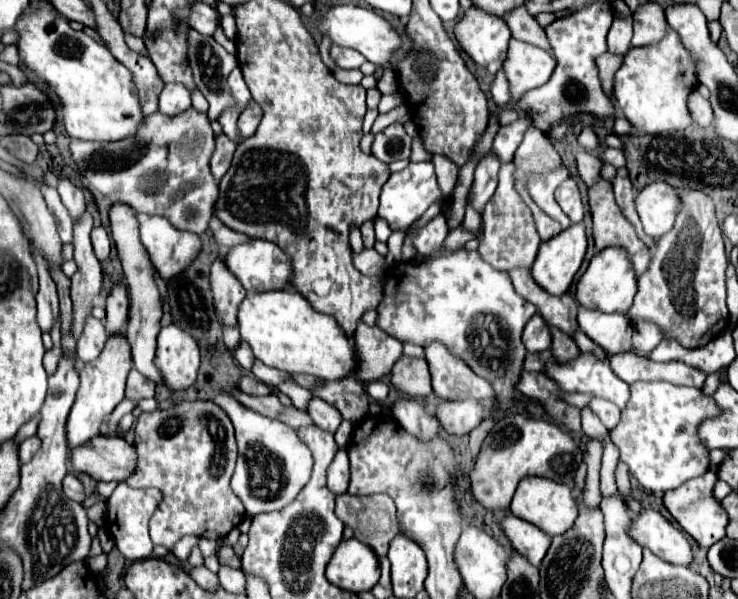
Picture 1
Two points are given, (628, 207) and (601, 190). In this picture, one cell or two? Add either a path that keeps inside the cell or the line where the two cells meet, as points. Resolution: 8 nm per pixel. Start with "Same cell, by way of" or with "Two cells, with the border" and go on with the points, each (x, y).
Two cells, with the border (612, 183), (615, 198), (622, 213), (628, 221), (632, 222), (632, 225), (635, 225), (638, 237), (641, 237), (642, 241), (646, 243)

